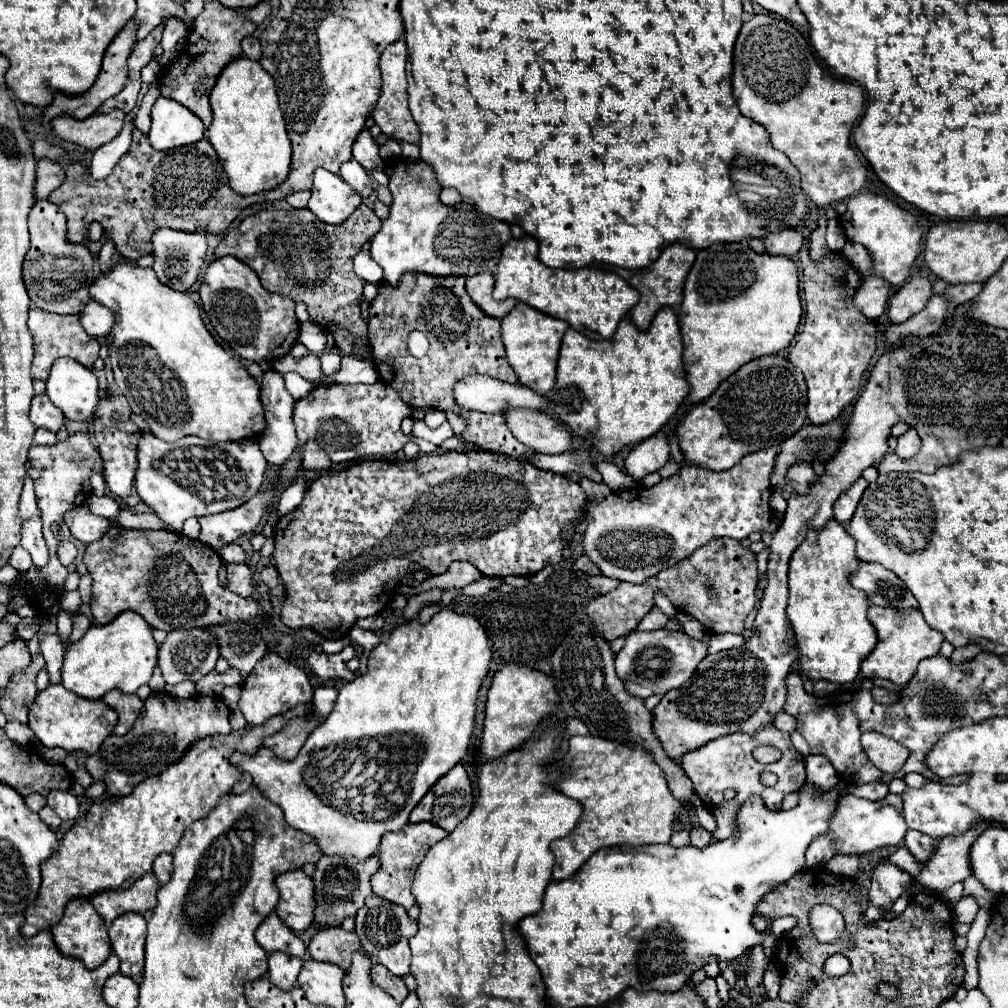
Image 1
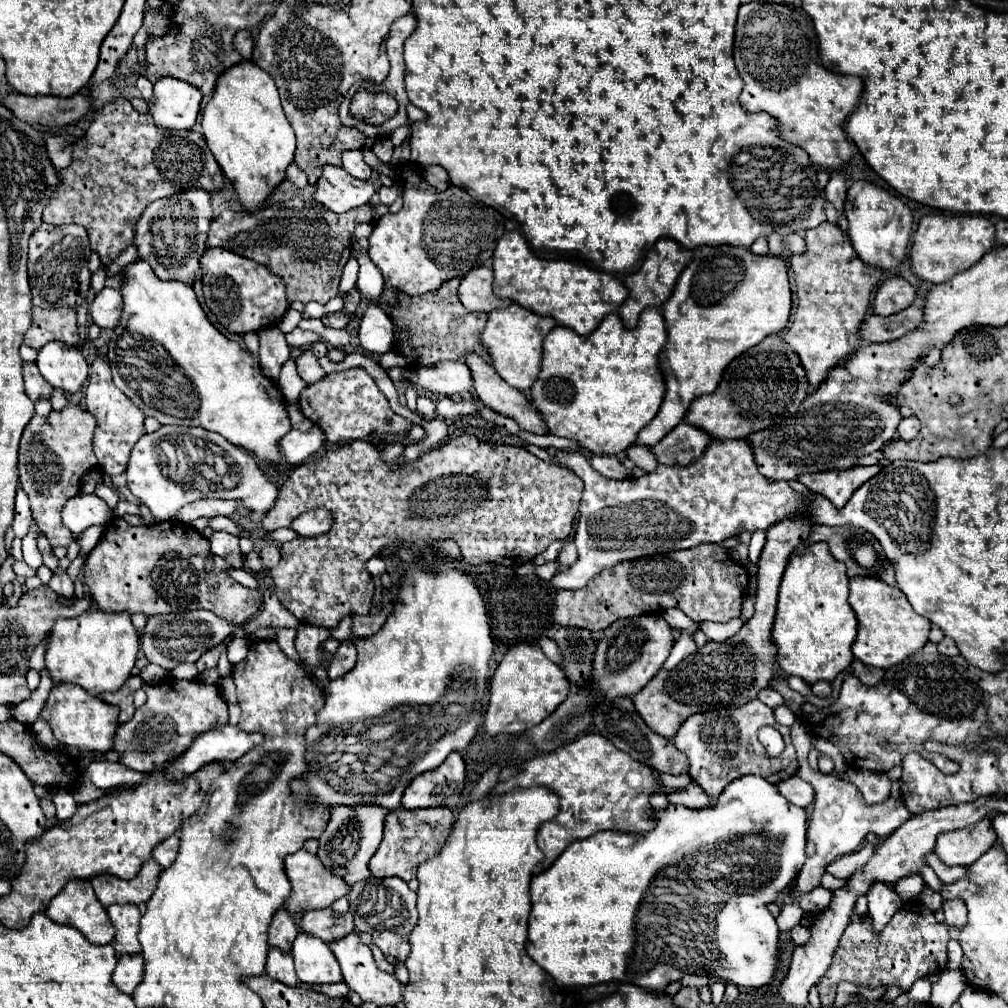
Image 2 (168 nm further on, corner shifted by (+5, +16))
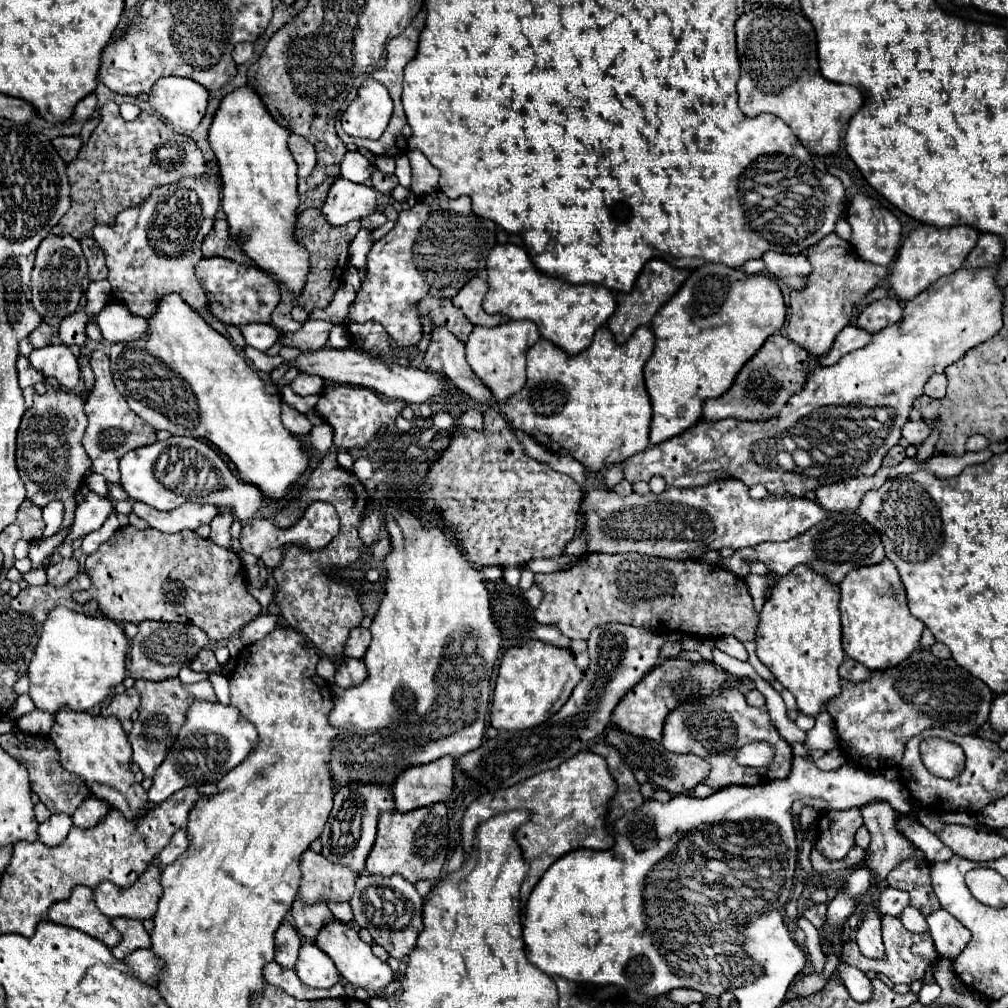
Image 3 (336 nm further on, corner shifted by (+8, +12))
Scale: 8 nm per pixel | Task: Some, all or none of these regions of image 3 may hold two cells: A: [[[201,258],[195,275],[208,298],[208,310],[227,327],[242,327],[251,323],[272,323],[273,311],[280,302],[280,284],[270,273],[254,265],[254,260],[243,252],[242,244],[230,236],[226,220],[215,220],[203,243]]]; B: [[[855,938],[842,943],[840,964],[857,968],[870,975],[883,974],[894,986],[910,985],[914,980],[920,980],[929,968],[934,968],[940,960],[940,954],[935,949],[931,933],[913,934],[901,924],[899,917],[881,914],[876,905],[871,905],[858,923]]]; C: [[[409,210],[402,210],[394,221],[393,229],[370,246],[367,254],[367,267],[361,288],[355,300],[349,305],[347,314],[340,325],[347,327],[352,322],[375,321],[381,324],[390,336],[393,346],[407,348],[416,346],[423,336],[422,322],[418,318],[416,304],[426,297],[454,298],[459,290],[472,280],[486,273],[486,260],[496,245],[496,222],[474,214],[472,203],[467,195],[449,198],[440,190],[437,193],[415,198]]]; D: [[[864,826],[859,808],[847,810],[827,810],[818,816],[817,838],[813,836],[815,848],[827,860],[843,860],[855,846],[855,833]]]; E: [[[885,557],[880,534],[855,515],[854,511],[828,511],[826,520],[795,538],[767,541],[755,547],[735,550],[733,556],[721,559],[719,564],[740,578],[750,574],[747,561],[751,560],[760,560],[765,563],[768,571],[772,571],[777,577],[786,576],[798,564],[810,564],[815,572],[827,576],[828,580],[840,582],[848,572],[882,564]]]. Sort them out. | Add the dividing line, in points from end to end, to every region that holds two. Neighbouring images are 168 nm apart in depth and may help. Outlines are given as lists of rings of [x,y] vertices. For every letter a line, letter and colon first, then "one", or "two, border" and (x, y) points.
A: two, border (204, 258), (209, 256), (227, 257), (239, 263), (253, 265)
B: two, border (884, 915), (881, 918), (884, 947), (881, 956), (865, 955), (854, 938)
C: one
D: one
E: one

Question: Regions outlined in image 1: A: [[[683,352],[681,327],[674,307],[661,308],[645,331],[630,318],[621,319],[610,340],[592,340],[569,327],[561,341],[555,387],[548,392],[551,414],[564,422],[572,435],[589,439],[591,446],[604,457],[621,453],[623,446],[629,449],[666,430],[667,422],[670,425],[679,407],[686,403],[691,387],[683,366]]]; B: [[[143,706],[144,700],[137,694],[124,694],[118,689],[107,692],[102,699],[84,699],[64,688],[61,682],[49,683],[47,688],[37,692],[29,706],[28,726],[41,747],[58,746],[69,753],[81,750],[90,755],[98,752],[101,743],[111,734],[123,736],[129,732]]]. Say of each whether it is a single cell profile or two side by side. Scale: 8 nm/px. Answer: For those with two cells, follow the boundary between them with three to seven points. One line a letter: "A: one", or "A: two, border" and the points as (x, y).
A: one
B: two, border (102, 698), (117, 716), (113, 728), (114, 732)

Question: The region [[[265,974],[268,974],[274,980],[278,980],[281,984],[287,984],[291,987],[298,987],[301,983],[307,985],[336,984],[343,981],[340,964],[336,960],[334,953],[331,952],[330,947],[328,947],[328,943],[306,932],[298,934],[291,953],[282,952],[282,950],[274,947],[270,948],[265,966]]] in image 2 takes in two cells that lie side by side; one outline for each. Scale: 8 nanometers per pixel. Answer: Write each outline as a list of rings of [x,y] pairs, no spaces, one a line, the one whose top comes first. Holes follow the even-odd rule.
[[[306,932],[298,934],[291,956],[295,972],[303,984],[336,984],[343,981],[340,964],[328,943],[315,936]]]
[[[271,947],[268,951],[265,974],[268,974],[274,980],[278,980],[281,984],[287,984],[291,987],[301,985],[301,980],[295,972],[291,953],[282,952],[278,948]]]

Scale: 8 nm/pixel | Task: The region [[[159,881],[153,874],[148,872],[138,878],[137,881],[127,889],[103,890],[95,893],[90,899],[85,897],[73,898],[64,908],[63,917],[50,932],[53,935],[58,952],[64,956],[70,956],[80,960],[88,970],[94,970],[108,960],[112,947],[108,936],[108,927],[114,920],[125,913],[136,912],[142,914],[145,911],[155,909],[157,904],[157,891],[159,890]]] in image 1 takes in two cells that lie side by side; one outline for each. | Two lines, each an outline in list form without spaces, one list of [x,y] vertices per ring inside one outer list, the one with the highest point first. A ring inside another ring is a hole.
[[[151,871],[138,878],[127,889],[111,889],[95,893],[90,897],[90,903],[110,927],[118,916],[125,913],[136,912],[143,915],[145,911],[155,909],[159,888],[159,881]]]
[[[85,897],[73,898],[64,908],[63,917],[53,928],[50,928],[58,952],[80,960],[88,970],[94,970],[108,960],[112,947],[108,936],[108,926]]]

